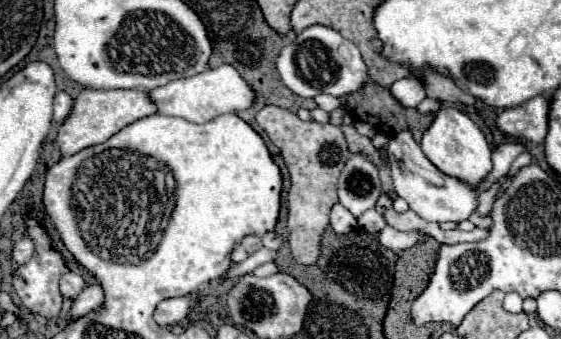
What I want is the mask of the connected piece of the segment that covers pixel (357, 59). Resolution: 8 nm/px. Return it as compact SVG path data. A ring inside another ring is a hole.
M309 26L287 44L277 56L277 70L283 84L301 98L315 98L317 94L333 94L337 98L353 94L369 80L369 68L361 58L359 48L345 40L329 26Z

